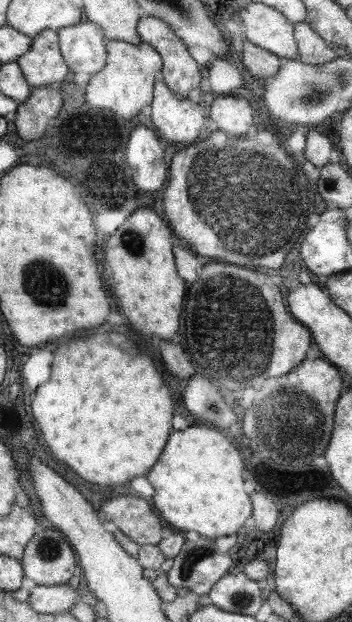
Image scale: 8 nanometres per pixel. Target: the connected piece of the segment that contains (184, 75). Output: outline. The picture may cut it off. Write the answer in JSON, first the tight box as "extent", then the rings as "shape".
{"extent":[138,17,202,98],"shape":[[[142,17],[138,32],[144,43],[154,46],[162,54],[162,80],[179,94],[180,98],[189,97],[188,94],[198,87],[202,77],[198,65],[186,51],[183,39],[168,23],[154,17]]]}

